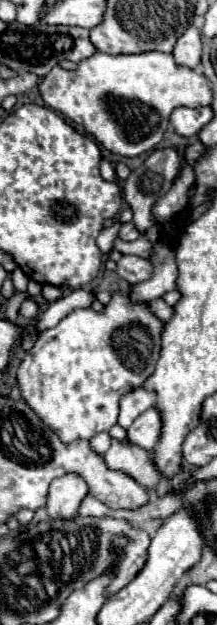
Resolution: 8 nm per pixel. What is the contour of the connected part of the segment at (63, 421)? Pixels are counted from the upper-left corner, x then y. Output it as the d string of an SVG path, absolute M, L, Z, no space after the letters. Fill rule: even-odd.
M179 229L163 231L161 239L153 245L153 253L149 257L153 265L153 273L147 281L141 281L133 285L129 291L113 291L113 297L107 305L103 305L103 311L95 311L91 307L75 309L67 317L63 317L55 327L45 329L37 335L35 345L27 351L25 359L21 361L21 367L17 371L17 381L21 387L21 397L53 427L65 443L73 443L75 439L91 439L93 435L101 431L109 431L117 423L119 413L119 399L141 387L145 379L155 371L155 363L159 359L161 351L161 331L163 321L159 321L151 311L149 303L153 299L163 297L167 291L177 289L177 261L175 261L175 243L171 239L177 239Z

